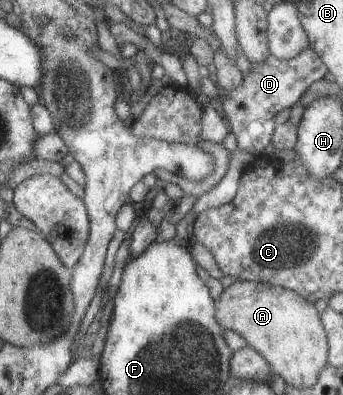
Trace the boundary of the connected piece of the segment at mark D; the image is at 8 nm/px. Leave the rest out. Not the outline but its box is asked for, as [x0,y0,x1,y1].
[220,47,327,157]

